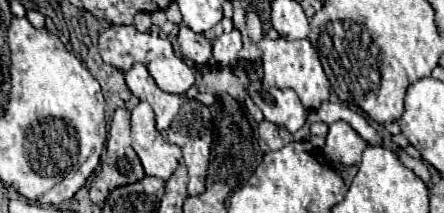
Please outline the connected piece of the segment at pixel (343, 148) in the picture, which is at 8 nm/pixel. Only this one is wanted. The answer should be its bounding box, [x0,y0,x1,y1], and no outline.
[324,121,368,165]

